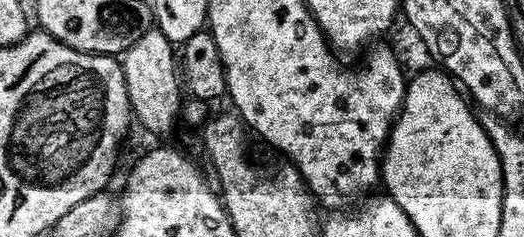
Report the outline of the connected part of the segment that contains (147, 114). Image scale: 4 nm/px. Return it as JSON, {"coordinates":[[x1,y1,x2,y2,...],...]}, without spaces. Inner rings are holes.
{"coordinates":[[151,29,124,52,120,62,130,98,130,110,137,122,139,119,150,131,166,131,174,122,178,123,184,91,180,86,180,71,176,66,175,44,170,43,164,33]]}

